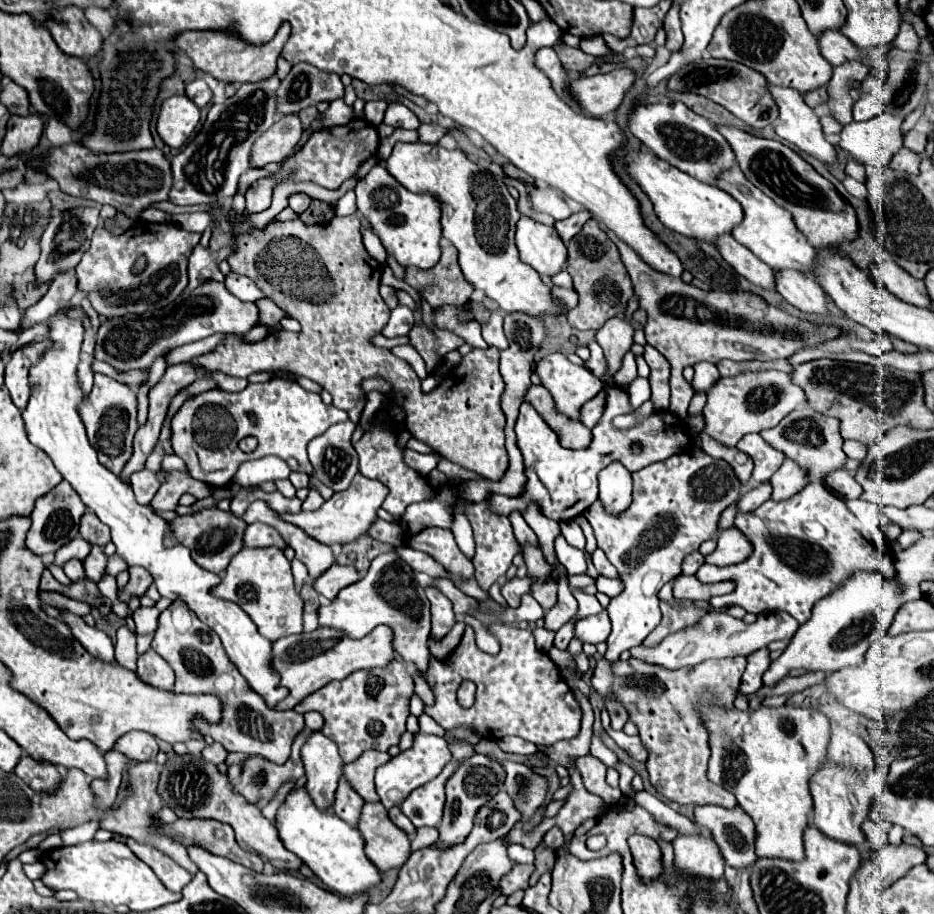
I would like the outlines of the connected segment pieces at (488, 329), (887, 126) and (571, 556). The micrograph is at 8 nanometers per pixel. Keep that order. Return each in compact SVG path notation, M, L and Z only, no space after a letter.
M491 307L491 315L485 323L481 323L481 329L483 329L483 339L497 347L497 349L507 349L509 343L507 343L507 337L503 333L503 315Z
M887 111L869 121L853 121L851 125L841 129L839 147L845 149L857 163L883 169L903 147L901 125L903 119Z
M557 537L555 539L555 551L557 551L557 559L565 569L573 569L573 573L583 573L587 571L587 561L585 561L585 553L571 547L565 537Z

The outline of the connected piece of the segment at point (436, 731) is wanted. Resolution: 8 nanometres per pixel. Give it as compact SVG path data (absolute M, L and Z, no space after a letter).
M425 713L419 717L419 725L421 725L421 731L427 733L427 735L439 735L439 737L445 735L445 729L441 725L437 725L437 721L427 717Z

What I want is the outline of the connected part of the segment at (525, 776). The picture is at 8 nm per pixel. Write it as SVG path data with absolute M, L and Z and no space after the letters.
M501 761L507 777L505 791L515 801L515 807L521 811L523 819L529 819L535 809L545 801L547 795L547 779L539 777L535 771L521 763Z

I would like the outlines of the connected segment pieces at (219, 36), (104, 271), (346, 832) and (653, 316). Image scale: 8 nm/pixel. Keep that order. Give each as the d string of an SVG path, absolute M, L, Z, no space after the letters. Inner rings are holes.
M283 23L283 27L277 31L273 41L261 47L249 47L241 39L233 37L231 33L215 33L215 31L185 31L179 33L173 43L177 51L185 51L187 57L193 61L193 67L209 73L217 81L243 85L243 83L257 83L263 79L269 79L277 69L277 59L281 55L281 49L285 45L285 39L289 37L289 25Z
M141 221L139 225L129 227L119 237L99 227L91 239L89 251L75 267L79 291L85 293L93 309L105 317L121 317L127 313L137 315L165 307L167 303L173 303L187 287L187 259L199 239L199 233L189 233L173 223L157 225ZM141 255L147 257L149 265L141 275L133 275L131 267Z
M295 787L287 793L275 815L275 827L283 845L295 853L331 891L353 897L367 893L379 883L379 869L365 857L365 841L355 827L343 823L333 811L321 811L307 795L305 787Z
M601 225L601 229L607 235L611 235L611 239L617 243L621 261L623 261L625 269L629 271L631 281L635 285L635 295L639 297L639 307L643 307L647 311L647 325L645 325L647 343L653 345L660 353L663 353L663 357L671 365L671 379L669 379L669 385L671 385L671 405L669 405L669 411L677 413L677 417L683 417L683 419L687 417L687 407L689 407L689 401L693 397L693 395L689 395L689 381L685 381L683 369L687 365L695 365L699 361L719 363L721 359L731 359L731 361L789 359L793 353L797 353L801 349L815 347L815 345L821 345L821 343L827 343L827 341L833 341L833 339L839 339L839 337L845 337L849 341L851 349L867 353L867 355L873 355L873 357L883 357L885 353L893 351L893 343L891 343L891 337L887 333L879 333L873 339L863 339L857 333L845 333L841 327L835 327L835 325L825 325L825 323L819 325L819 323L813 323L813 321L805 321L805 319L793 317L787 311L777 309L773 305L767 305L765 309L755 309L757 305L749 303L749 299L751 299L749 293L741 293L741 291L739 293L731 293L731 291L701 291L701 289L689 285L689 283L683 283L681 279L675 279L671 275L663 275L663 273L651 269L611 229L607 229L603 225Z

